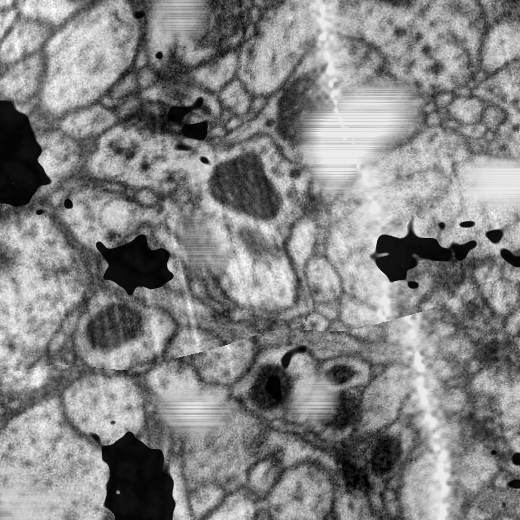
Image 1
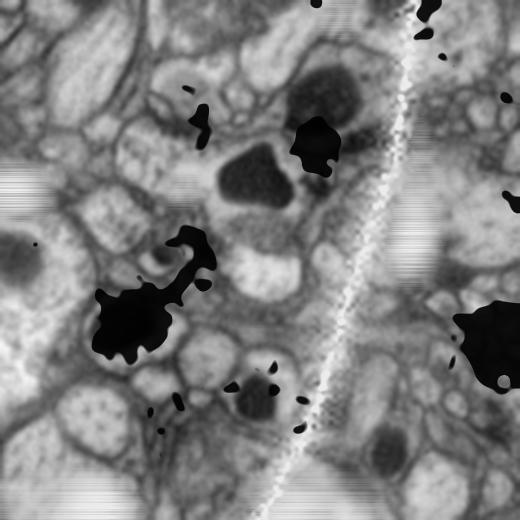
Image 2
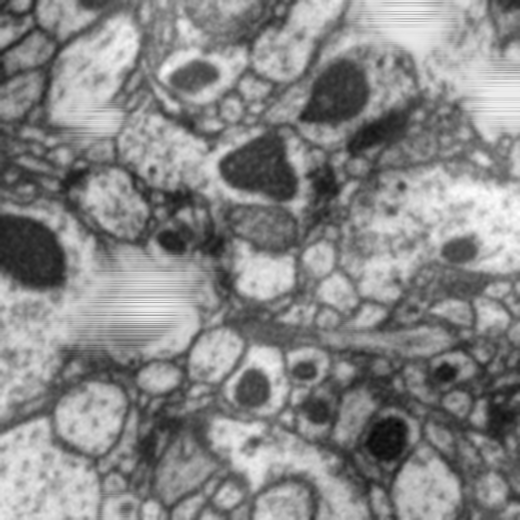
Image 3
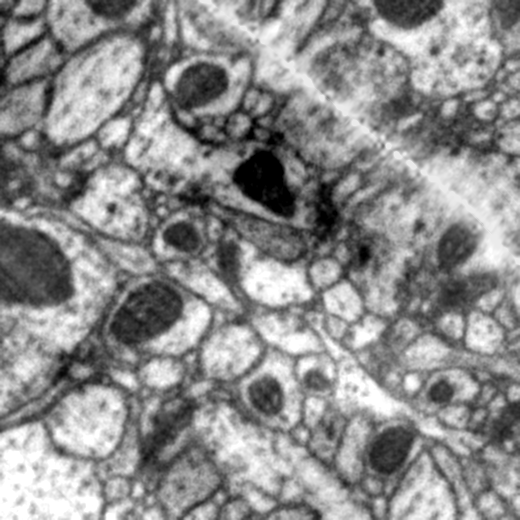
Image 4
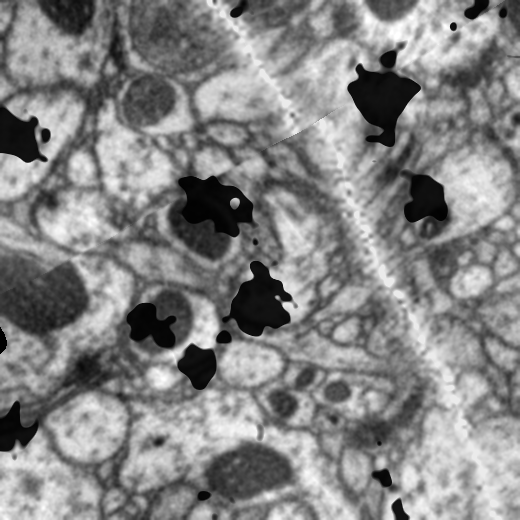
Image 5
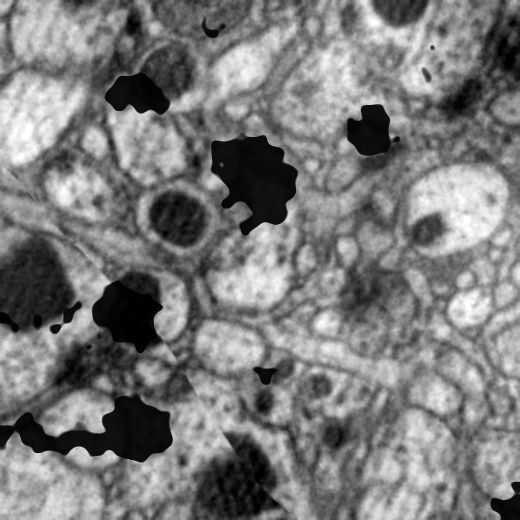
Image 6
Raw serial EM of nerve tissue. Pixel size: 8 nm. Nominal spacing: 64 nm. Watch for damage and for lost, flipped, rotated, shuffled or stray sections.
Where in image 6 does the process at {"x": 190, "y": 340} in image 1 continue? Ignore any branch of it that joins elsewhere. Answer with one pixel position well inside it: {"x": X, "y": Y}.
{"x": 228, "y": 349}

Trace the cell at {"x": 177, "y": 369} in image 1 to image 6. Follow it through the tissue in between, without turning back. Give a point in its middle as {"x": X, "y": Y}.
{"x": 153, "y": 374}

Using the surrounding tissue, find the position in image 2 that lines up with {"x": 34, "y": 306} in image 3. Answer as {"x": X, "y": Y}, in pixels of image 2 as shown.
{"x": 11, "y": 314}

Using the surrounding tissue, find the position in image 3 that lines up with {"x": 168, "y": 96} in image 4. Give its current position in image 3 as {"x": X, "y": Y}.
{"x": 158, "y": 92}

